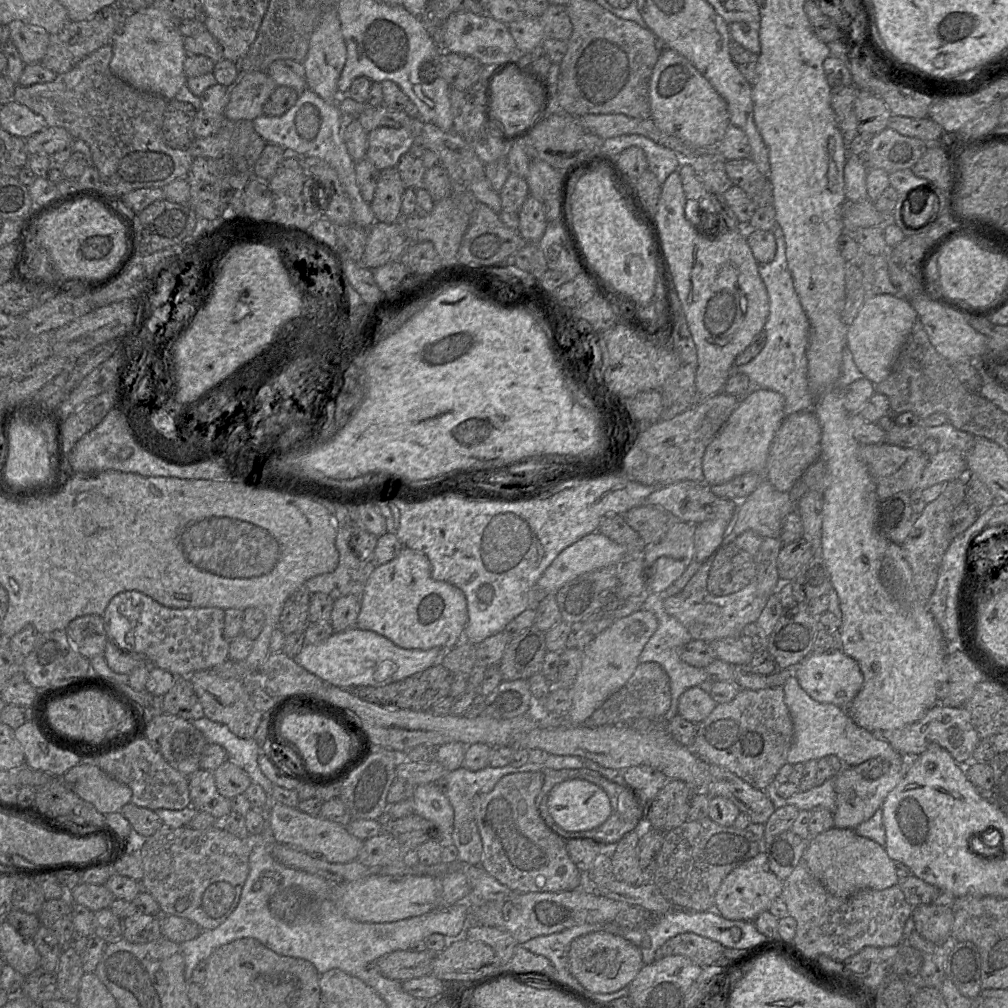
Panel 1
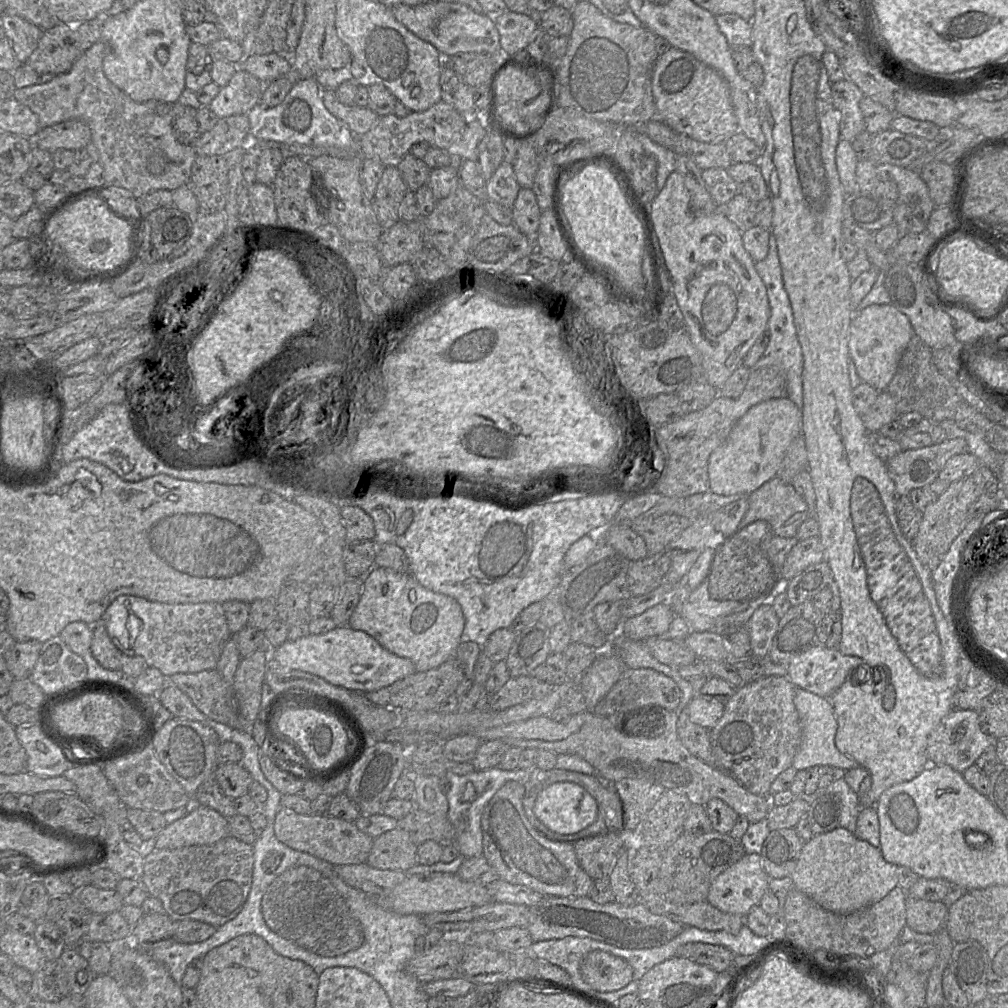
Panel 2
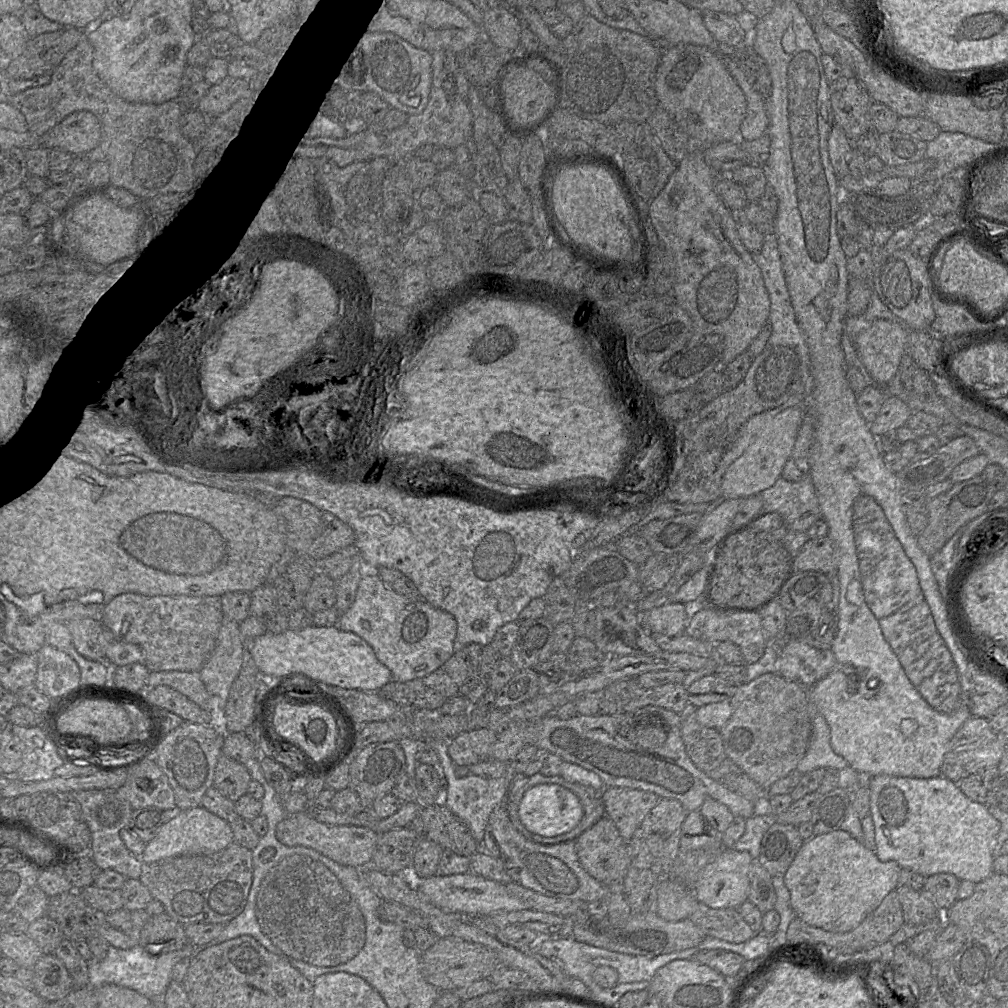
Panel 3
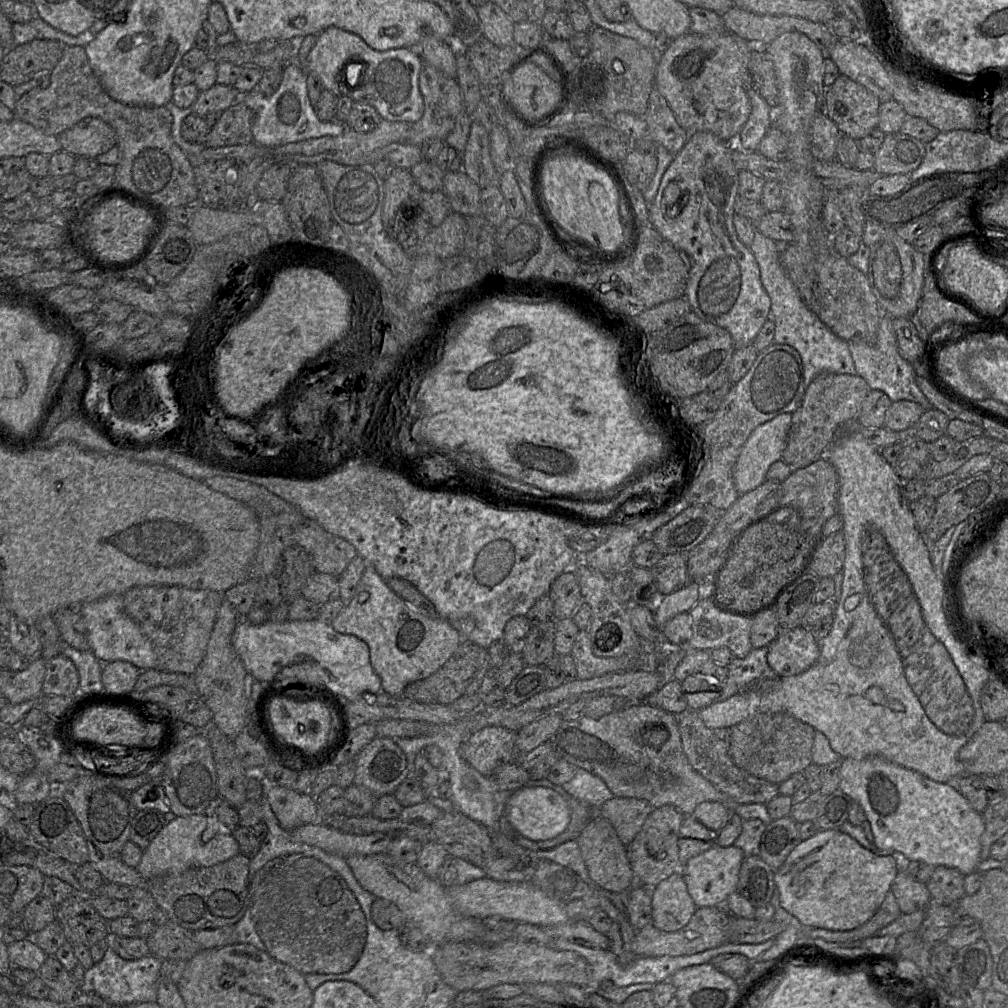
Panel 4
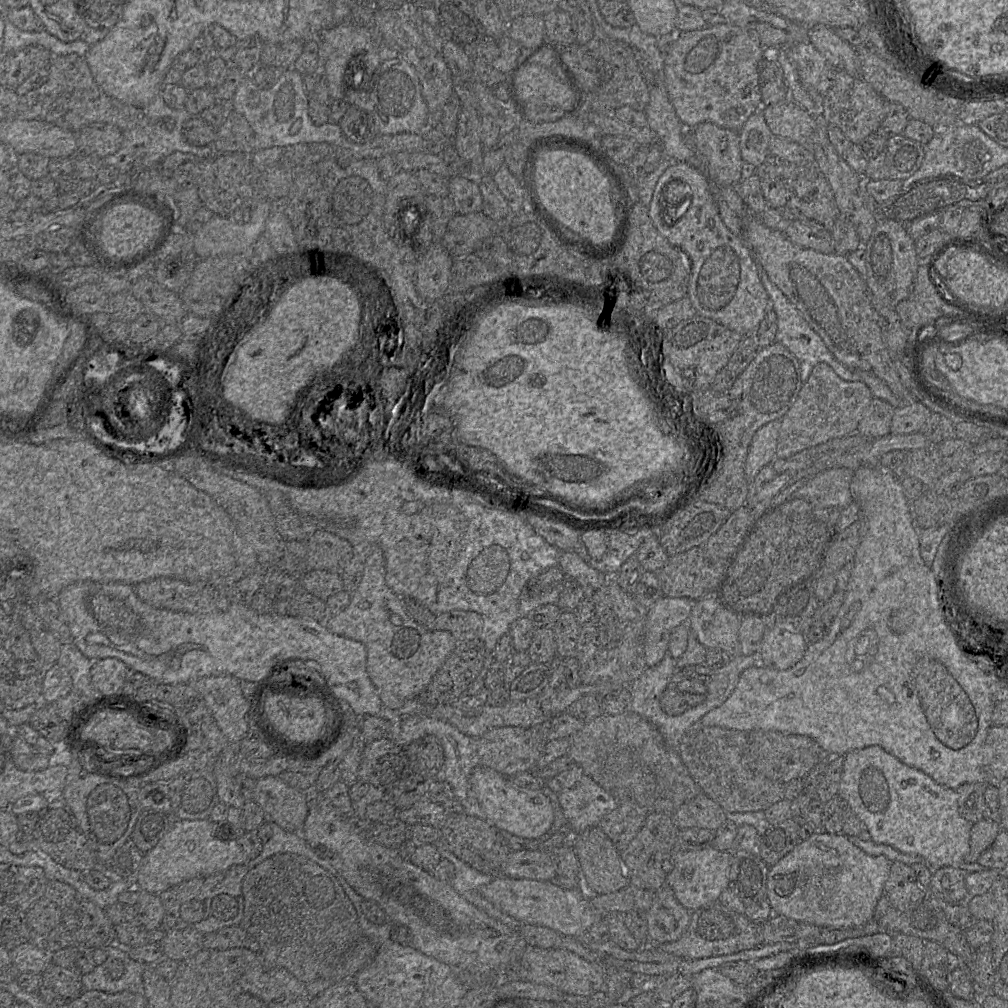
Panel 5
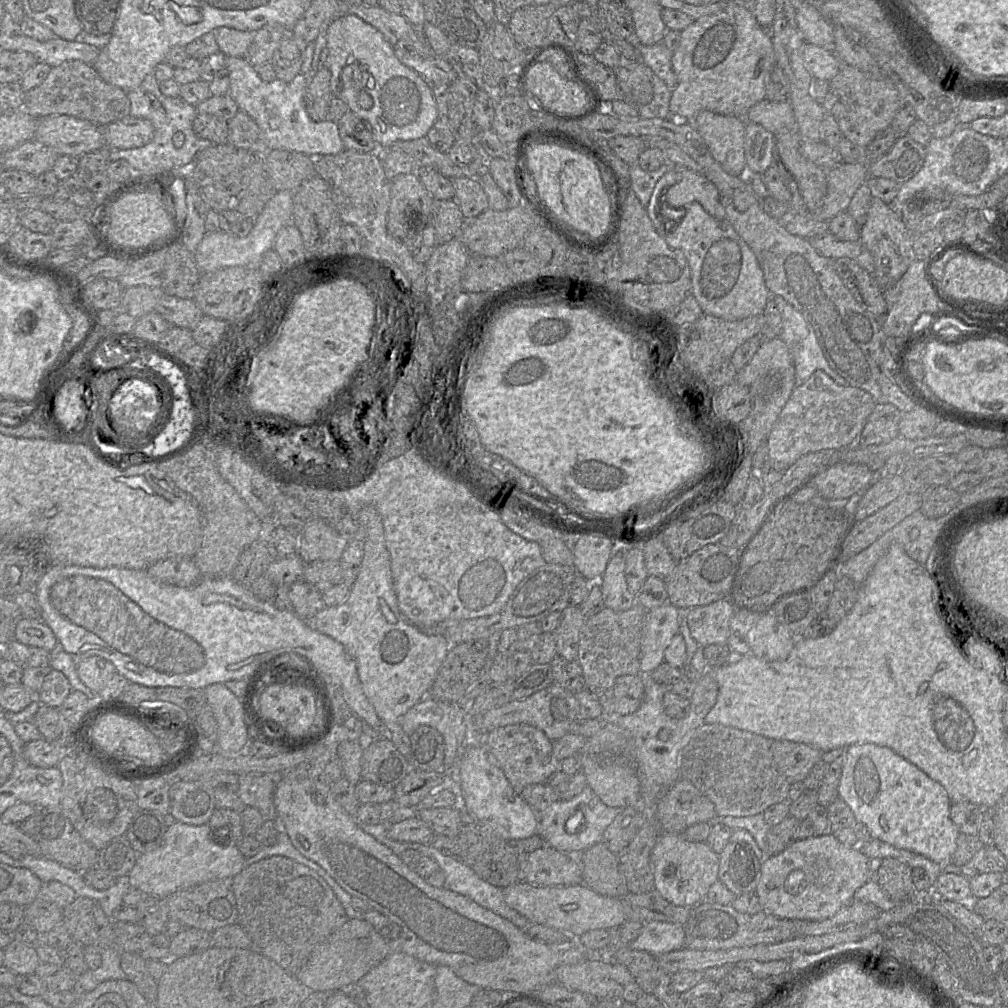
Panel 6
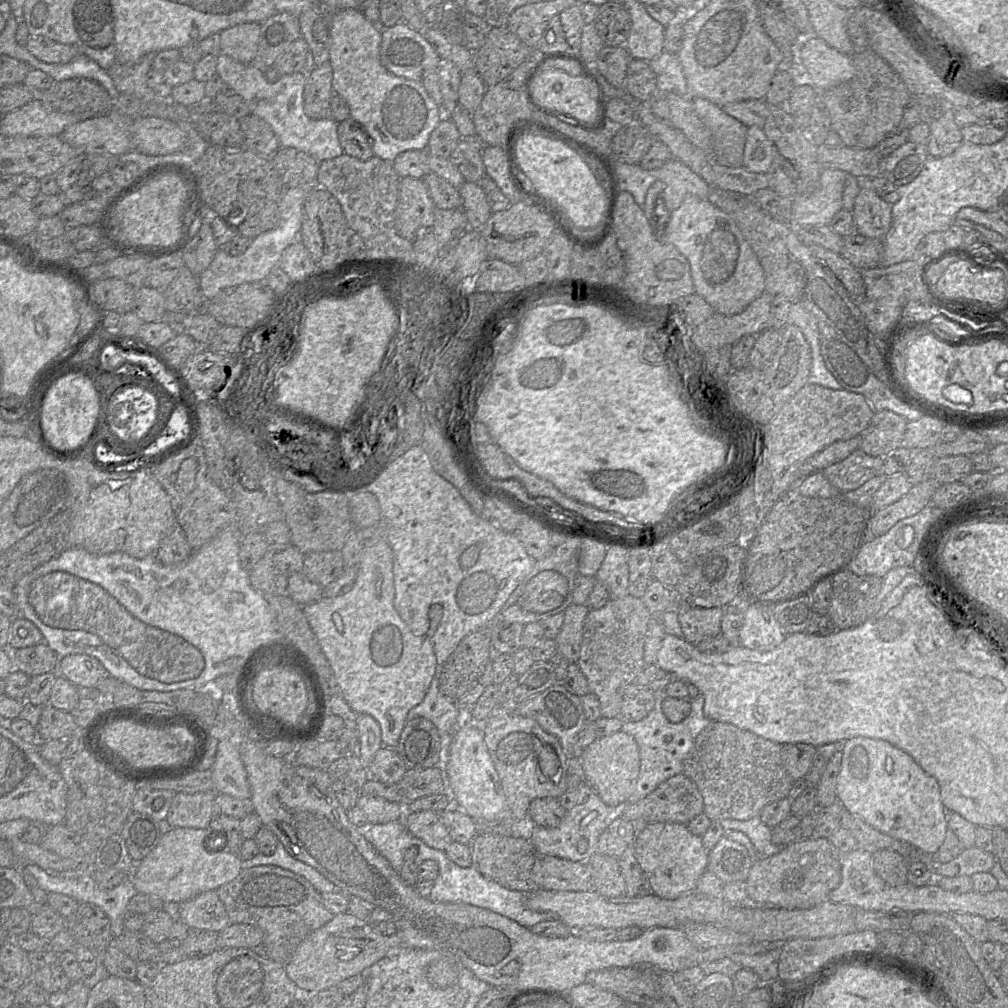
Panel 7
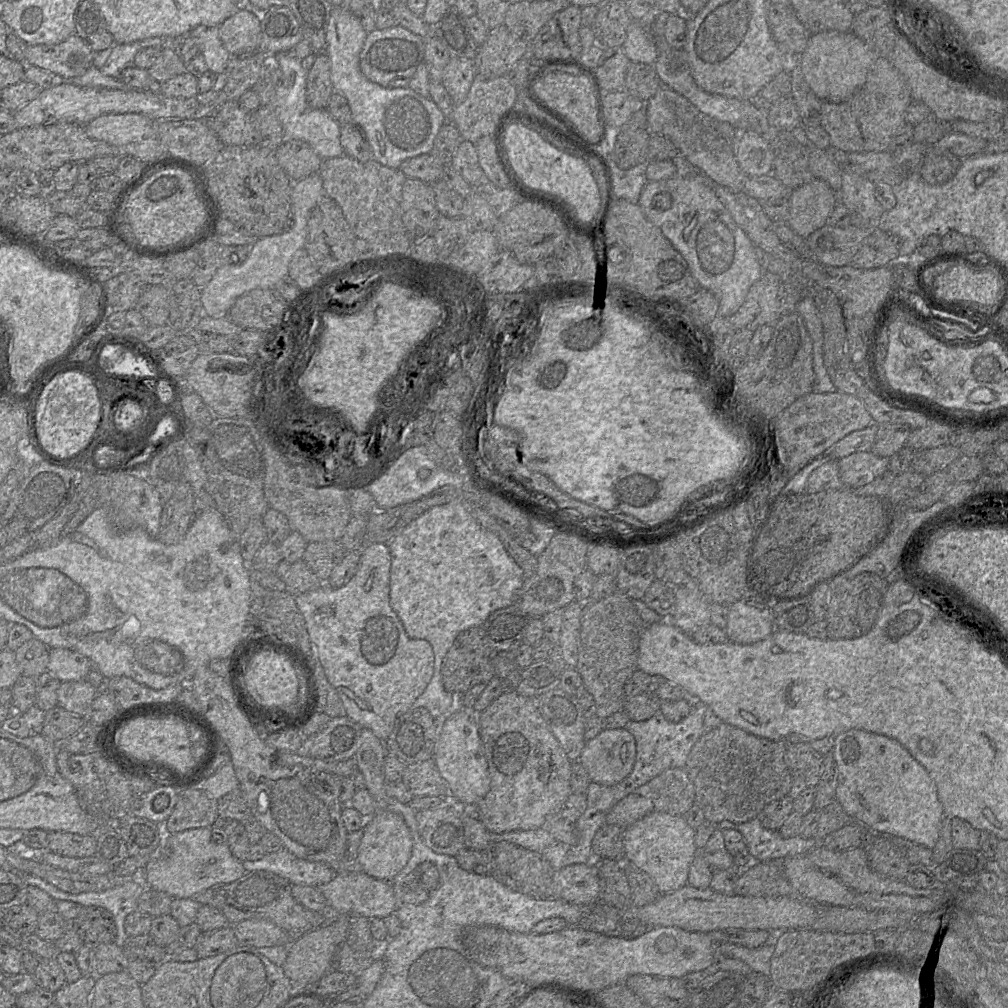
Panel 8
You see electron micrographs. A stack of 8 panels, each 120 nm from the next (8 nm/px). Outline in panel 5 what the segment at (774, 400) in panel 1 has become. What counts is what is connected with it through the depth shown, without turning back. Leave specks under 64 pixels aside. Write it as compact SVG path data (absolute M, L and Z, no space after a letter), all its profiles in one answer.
M781 419L769 422L754 434L745 462L745 477L752 482L759 471L776 458Z

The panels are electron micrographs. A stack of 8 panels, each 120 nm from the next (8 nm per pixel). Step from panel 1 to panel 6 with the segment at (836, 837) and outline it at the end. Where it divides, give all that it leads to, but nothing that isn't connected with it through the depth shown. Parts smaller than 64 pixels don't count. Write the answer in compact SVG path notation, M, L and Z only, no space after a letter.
M833 833L814 835L767 857L755 894L768 914L793 921L822 921L849 904L855 891L873 878L874 863L859 847L846 847Z

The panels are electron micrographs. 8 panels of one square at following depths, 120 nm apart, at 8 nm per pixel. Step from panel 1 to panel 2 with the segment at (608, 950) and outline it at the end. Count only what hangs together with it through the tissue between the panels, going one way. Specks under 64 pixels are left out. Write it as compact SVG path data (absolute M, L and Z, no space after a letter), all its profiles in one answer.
M601 950L583 956L580 973L584 982L598 992L617 991L633 980L633 969L626 960Z

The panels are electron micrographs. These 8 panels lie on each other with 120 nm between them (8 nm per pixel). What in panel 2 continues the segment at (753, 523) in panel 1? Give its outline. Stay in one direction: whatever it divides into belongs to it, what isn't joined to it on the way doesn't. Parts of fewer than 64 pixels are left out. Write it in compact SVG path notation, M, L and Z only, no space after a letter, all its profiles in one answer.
M774 477L748 495L748 510L738 525L738 530L742 530L755 521L765 520L775 535L791 538L796 536L799 526L809 517L806 502L795 491L793 485Z

